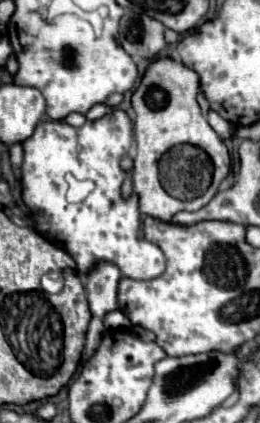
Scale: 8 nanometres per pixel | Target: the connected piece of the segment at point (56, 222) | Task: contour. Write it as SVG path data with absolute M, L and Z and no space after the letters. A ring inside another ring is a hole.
M112 109L104 117L96 121L86 121L82 127L72 127L64 121L46 121L38 123L36 131L30 139L22 143L24 147L24 163L22 163L22 199L30 209L30 215L36 219L36 231L40 235L48 235L48 241L60 243L64 251L68 251L78 263L80 277L86 277L98 263L114 263L122 277L132 279L156 279L166 269L166 257L154 243L146 239L138 239L140 231L139 197L132 193L124 201L120 195L122 181L126 173L120 169L120 159L128 155L132 143L132 123L122 109ZM66 173L72 173L78 181L92 179L96 183L94 191L80 203L66 201Z

